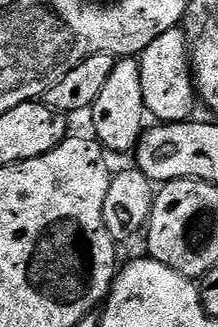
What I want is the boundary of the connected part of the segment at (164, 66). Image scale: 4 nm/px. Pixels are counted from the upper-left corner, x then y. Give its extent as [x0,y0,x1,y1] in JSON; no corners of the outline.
[138,27,198,123]

